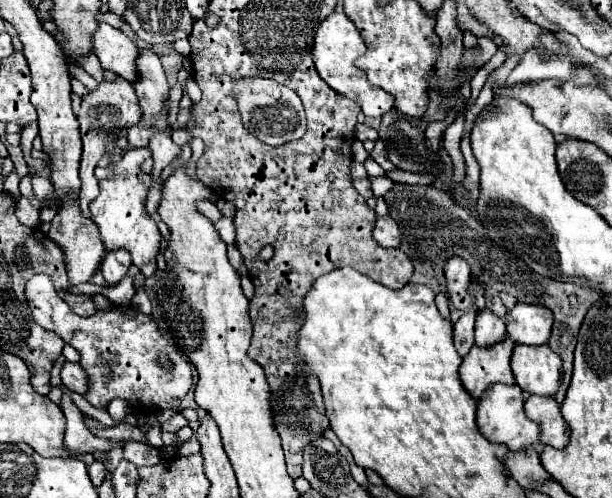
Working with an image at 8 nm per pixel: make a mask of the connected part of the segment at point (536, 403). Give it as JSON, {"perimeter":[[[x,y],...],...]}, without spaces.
{"perimeter":[[[531,395],[525,401],[525,413],[541,427],[539,441],[551,447],[565,447],[569,443],[569,427],[559,411],[559,405],[553,397]]]}

